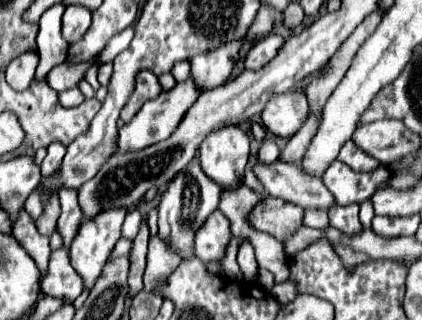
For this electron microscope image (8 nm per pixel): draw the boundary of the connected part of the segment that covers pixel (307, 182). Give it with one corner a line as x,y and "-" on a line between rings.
257,159
253,173
263,183
269,195
287,199
295,205
301,205
303,209
327,209
331,207
331,203
335,203
333,195
327,191
321,179
307,179
307,175
299,171
297,163
285,163
281,159
263,163

